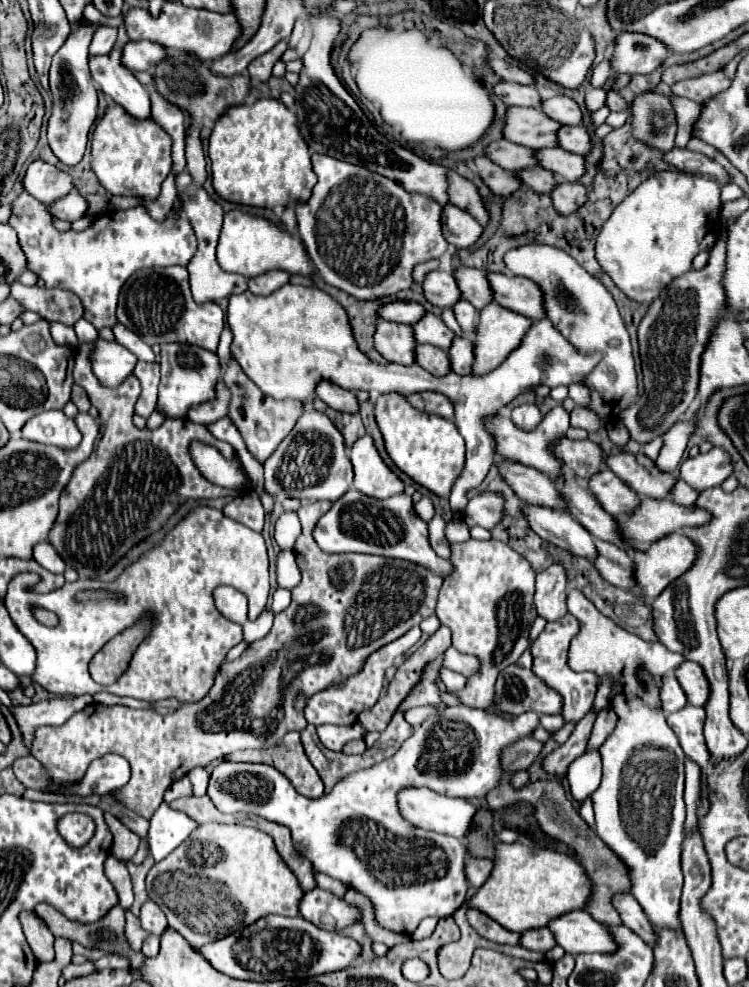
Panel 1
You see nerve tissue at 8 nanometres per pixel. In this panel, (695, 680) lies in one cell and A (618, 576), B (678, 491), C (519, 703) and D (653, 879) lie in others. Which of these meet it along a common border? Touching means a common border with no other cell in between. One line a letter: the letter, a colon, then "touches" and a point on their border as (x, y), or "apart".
A: apart
B: apart
C: apart
D: touches (676, 667)

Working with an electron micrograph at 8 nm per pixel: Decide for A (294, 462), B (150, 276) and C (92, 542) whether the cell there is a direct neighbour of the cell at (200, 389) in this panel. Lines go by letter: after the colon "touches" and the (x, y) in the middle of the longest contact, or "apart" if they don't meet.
A: apart
B: touches (190, 344)
C: touches (196, 405)

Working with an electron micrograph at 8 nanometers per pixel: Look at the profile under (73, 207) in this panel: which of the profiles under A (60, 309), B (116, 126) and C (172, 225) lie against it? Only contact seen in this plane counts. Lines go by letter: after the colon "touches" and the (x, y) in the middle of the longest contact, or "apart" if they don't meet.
A: apart
B: apart
C: touches (49, 212)

